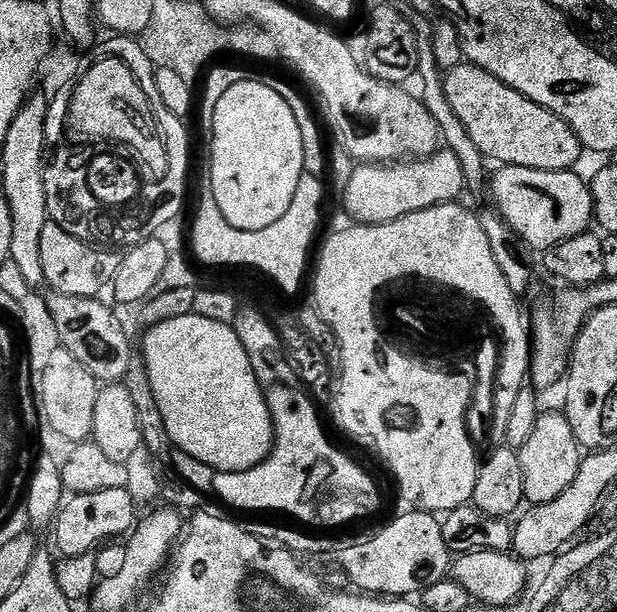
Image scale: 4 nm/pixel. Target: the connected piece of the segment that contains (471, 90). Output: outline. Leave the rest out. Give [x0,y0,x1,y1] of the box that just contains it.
[443,63,580,172]

